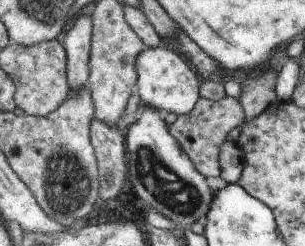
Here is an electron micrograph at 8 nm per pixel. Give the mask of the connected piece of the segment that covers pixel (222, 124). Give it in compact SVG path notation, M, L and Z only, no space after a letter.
M224 95L215 102L199 97L188 113L177 115L167 128L196 171L206 178L219 176L217 155L220 144L226 141L225 137L230 129L239 127L243 122L243 109L239 100Z

